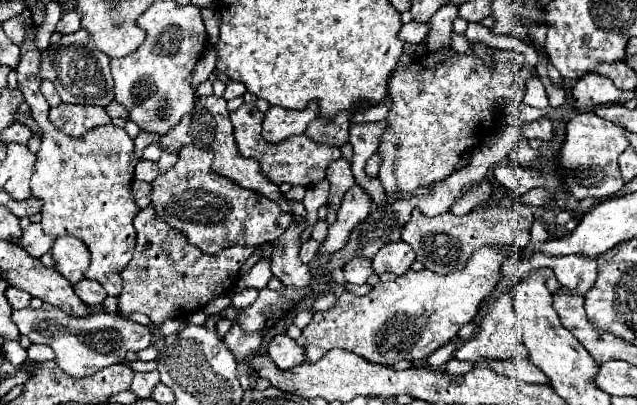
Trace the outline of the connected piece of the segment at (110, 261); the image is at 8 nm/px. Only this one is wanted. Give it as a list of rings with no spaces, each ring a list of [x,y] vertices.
[[[32,25],[26,31],[22,59],[16,67],[18,87],[24,91],[26,103],[40,129],[44,131],[42,147],[36,155],[36,167],[30,181],[32,195],[42,201],[42,229],[46,235],[74,235],[88,247],[92,265],[86,279],[100,281],[108,295],[118,297],[122,291],[120,273],[132,259],[136,231],[132,219],[138,213],[130,183],[134,173],[134,141],[124,129],[110,125],[96,127],[80,139],[60,133],[48,121],[48,103],[40,93],[40,79],[28,79],[40,69],[40,51],[32,47]]]

